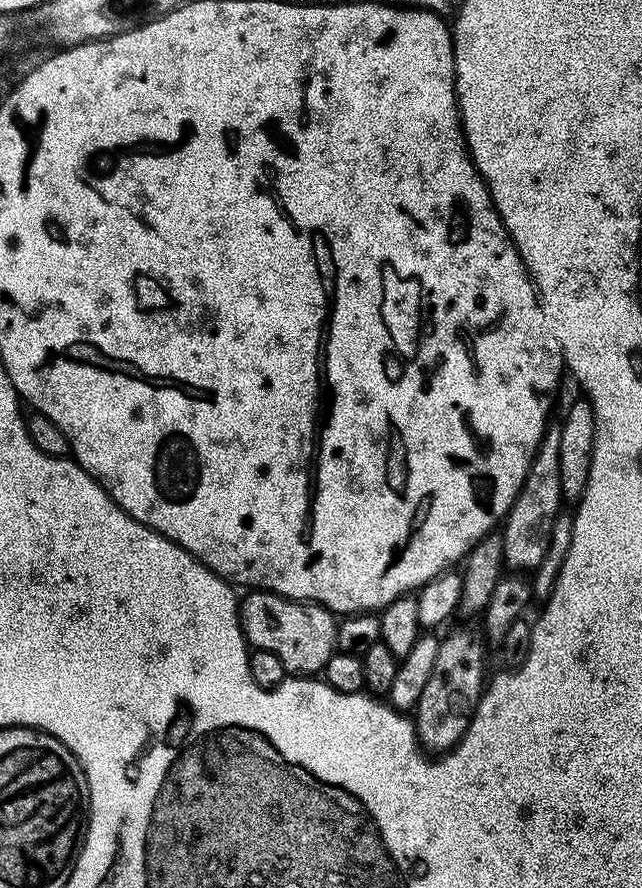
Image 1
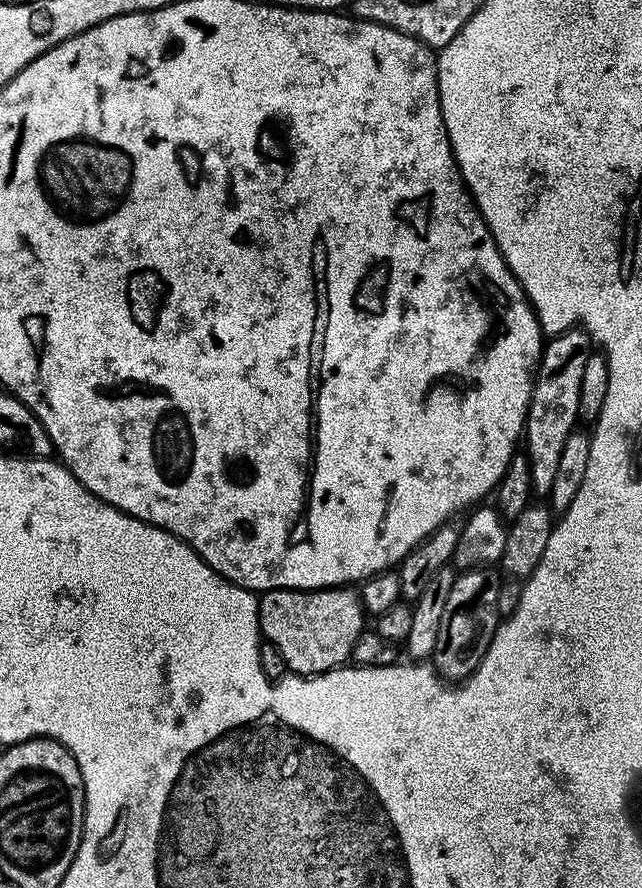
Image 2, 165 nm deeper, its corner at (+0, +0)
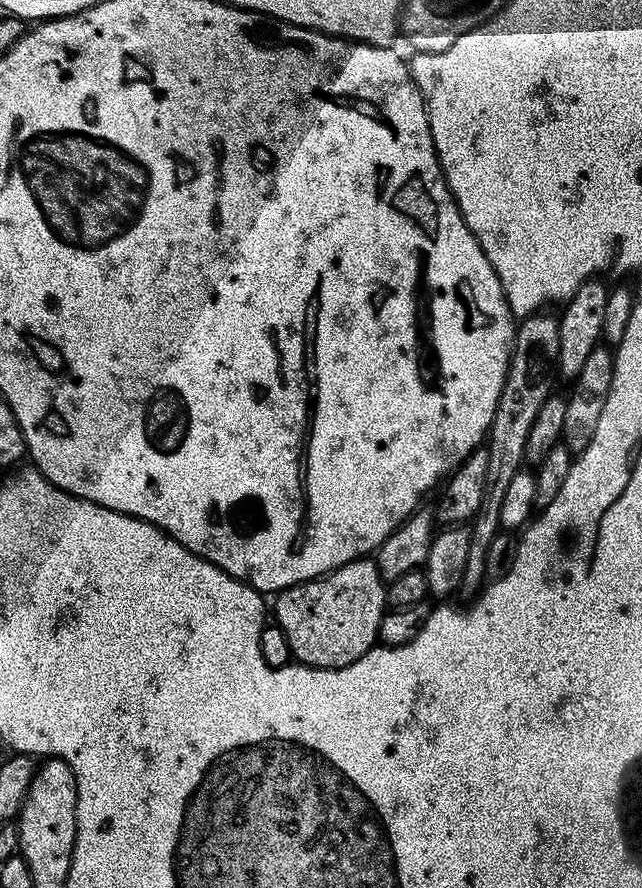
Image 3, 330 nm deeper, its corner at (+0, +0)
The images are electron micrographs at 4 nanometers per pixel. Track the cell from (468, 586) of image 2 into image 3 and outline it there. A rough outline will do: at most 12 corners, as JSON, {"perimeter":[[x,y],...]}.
{"perimeter":[[519,321],[470,521],[463,591],[485,583],[502,498],[558,380],[560,321]]}

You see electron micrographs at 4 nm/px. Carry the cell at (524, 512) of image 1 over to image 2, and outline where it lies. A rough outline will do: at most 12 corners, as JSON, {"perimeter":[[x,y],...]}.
{"perimeter":[[592,339],[543,345],[522,437],[532,491],[550,494],[581,419]]}

